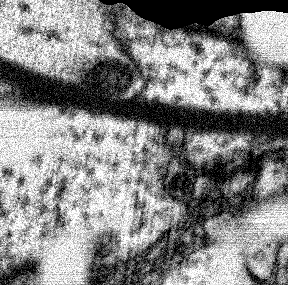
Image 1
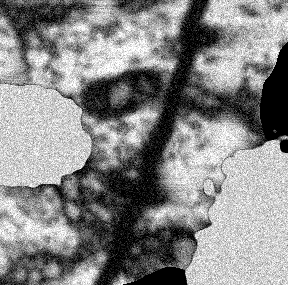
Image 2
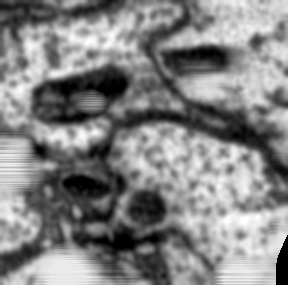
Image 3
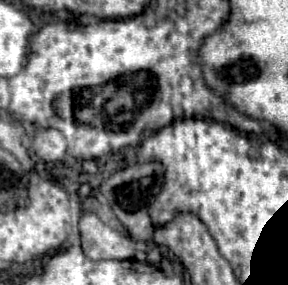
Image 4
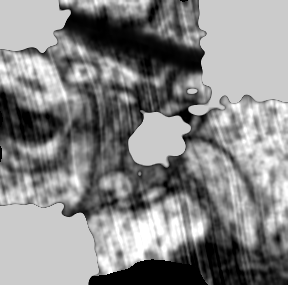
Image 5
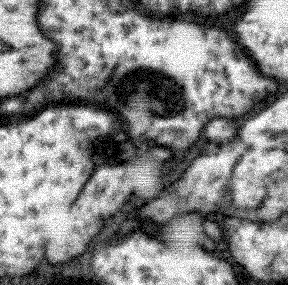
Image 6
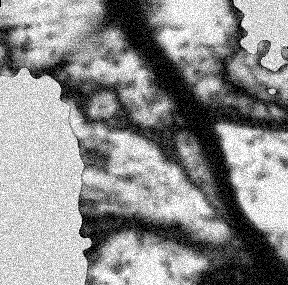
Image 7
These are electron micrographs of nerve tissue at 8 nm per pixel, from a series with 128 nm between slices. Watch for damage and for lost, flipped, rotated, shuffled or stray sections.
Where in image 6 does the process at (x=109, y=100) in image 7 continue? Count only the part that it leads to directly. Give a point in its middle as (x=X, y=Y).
(x=222, y=131)

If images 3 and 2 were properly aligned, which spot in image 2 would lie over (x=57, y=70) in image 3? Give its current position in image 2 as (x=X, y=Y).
(x=97, y=72)

